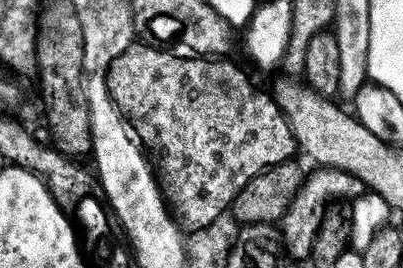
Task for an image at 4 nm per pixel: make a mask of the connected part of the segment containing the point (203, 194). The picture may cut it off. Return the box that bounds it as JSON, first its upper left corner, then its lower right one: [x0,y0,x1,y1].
[108,42,296,228]

